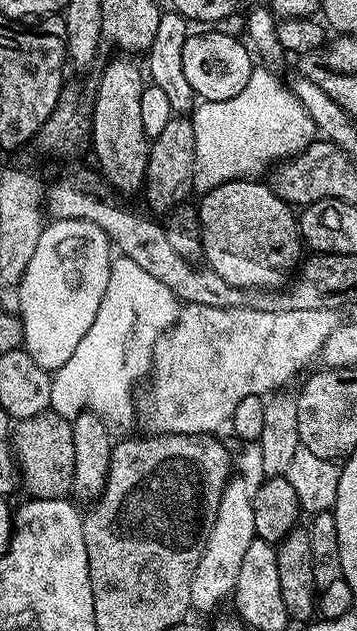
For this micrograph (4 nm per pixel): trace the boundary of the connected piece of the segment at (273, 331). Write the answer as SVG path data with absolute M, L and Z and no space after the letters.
M184 304L179 311L179 317L157 339L157 347L153 351L153 376L150 378L151 390L147 393L147 417L155 421L155 433L190 433L192 435L215 435L219 428L226 426L231 420L233 411L241 399L249 399L249 395L271 395L276 392L286 381L291 381L307 364L318 358L320 351L325 347L325 339L333 335L333 331L341 324L340 314L333 309L286 309L285 311L257 311L245 307L201 307L200 305Z

